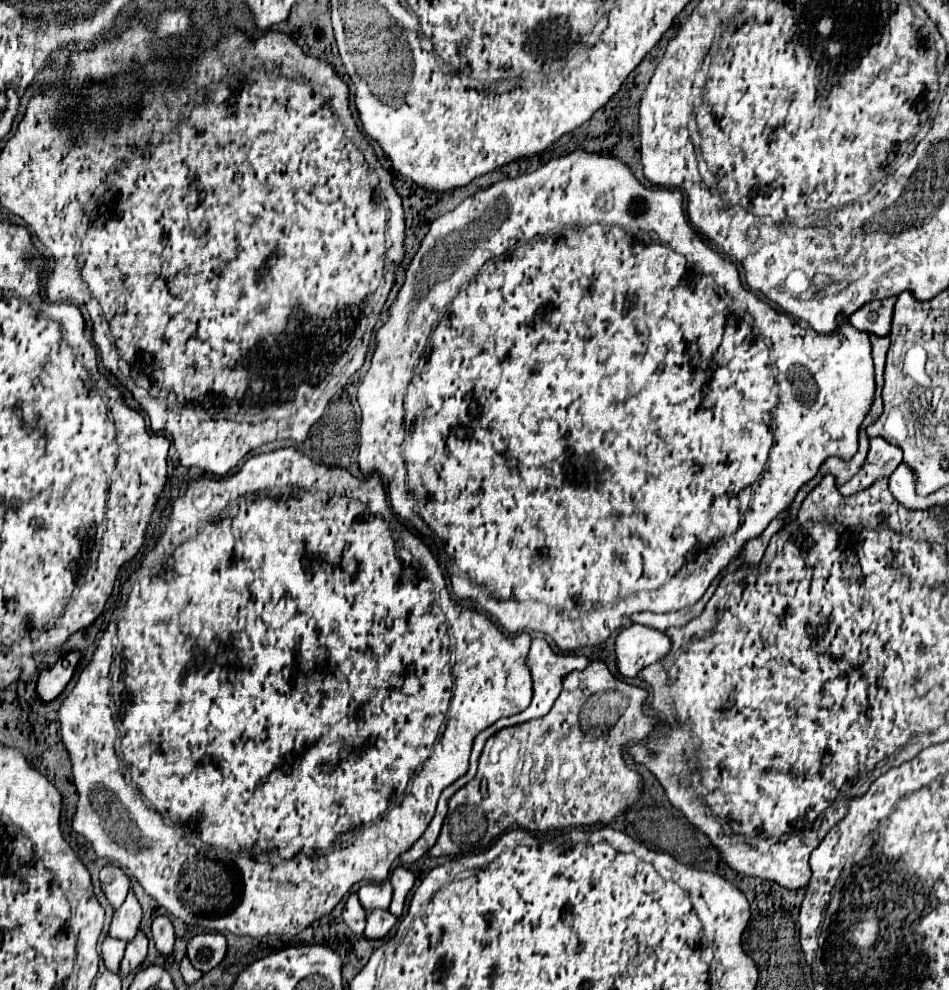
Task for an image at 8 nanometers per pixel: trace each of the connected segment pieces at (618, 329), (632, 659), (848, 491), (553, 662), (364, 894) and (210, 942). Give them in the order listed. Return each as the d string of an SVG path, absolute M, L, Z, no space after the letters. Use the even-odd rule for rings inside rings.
M578 149L578 151L572 151L564 157L550 159L548 163L544 163L542 167L538 167L532 173L526 173L526 175L520 175L514 179L502 179L502 181L498 181L486 189L480 189L478 193L474 193L472 197L462 201L454 211L432 221L430 231L422 239L420 249L416 251L410 267L406 269L404 285L400 287L394 303L390 305L388 317L384 319L382 327L376 331L376 349L372 353L372 363L370 363L370 369L358 387L358 403L362 409L358 463L360 463L362 475L366 475L366 477L368 475L380 475L386 481L392 509L402 519L410 521L416 527L416 531L420 533L420 537L426 541L426 545L430 545L430 549L436 553L440 565L446 569L446 573L450 577L452 591L456 593L458 599L470 601L470 603L482 607L486 613L490 613L502 625L502 629L506 633L522 633L526 629L542 631L542 633L550 635L562 651L572 651L572 649L596 647L596 645L604 643L616 629L620 629L624 625L624 621L630 619L632 613L638 613L638 611L668 613L668 611L690 607L696 601L700 601L700 597L706 593L706 589L710 587L714 577L724 567L728 567L730 561L734 561L742 553L744 545L750 539L760 537L772 519L776 519L780 513L790 509L800 487L804 483L808 483L818 473L820 465L828 457L840 457L840 459L848 461L848 459L852 459L852 455L856 455L858 431L860 431L864 417L870 411L874 389L876 389L876 385L874 385L874 363L872 363L870 333L856 331L856 327L852 327L848 323L848 319L844 315L840 315L838 327L832 333L818 335L816 331L812 331L812 327L800 325L798 321L790 319L788 315L774 311L766 301L758 299L754 293L744 289L744 285L738 277L738 269L732 261L724 259L720 253L710 249L700 239L698 233L694 235L694 229L688 223L688 217L684 213L684 195L680 191L648 189L634 177L630 167L624 165L622 161L618 161L616 157L606 157L600 153L586 153L586 151ZM496 255L508 255L508 259L504 259L504 263L502 263L502 259L500 261L494 259ZM572 607L576 607L576 611L580 611L580 615L576 615L576 619L572 619L572 615L568 615L568 611L572 611Z
M644 625L626 627L616 639L616 663L624 677L636 677L644 667L660 661L672 647L664 631Z
M874 437L870 439L870 451L866 457L864 467L844 485L838 487L838 491L848 497L854 493L860 493L868 489L878 477L890 477L892 471L902 463L902 451L900 447L888 443L886 439Z
M534 639L532 645L530 645L530 651L528 651L528 659L526 659L526 665L528 665L528 669L532 673L532 685L534 685L532 703L522 713L504 719L504 727L512 727L512 725L518 725L518 723L536 719L536 717L544 717L550 711L556 695L560 693L560 681L562 681L562 677L566 673L574 671L574 669L588 667L588 663L590 663L588 657L582 657L582 655L562 655L562 653L552 651L552 647L550 647L550 643L546 639Z
M380 881L380 883L366 883L358 889L360 903L366 911L374 909L388 909L390 899L392 899L392 887L390 881Z
M200 933L188 943L188 957L192 965L208 973L226 957L226 939L220 933Z

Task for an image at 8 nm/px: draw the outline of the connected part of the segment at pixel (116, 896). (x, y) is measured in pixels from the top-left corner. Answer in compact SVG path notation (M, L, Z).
M106 865L100 871L100 883L102 883L102 889L104 889L108 903L114 909L120 907L124 903L128 891L130 891L130 881L128 881L126 873L116 865Z

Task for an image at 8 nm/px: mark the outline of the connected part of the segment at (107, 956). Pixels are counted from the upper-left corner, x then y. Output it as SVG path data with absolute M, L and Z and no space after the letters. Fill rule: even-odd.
M106 937L104 939L104 943L102 943L102 959L104 959L104 965L106 965L108 971L118 973L120 961L124 957L124 949L126 949L126 943L124 941L112 939L112 937Z

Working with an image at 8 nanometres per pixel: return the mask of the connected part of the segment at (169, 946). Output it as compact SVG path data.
M160 915L152 923L152 937L156 943L156 949L164 955L170 957L174 951L174 927L172 921L166 915Z

